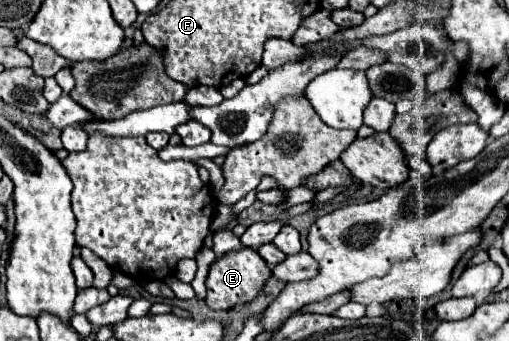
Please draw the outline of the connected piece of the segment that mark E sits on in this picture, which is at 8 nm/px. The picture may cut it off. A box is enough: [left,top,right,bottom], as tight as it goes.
[206,247,272,309]

